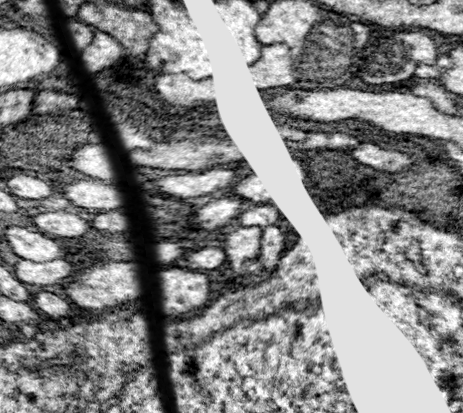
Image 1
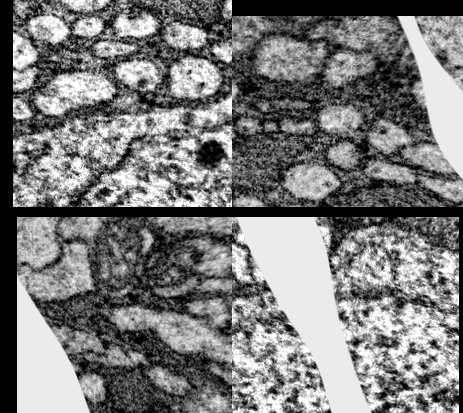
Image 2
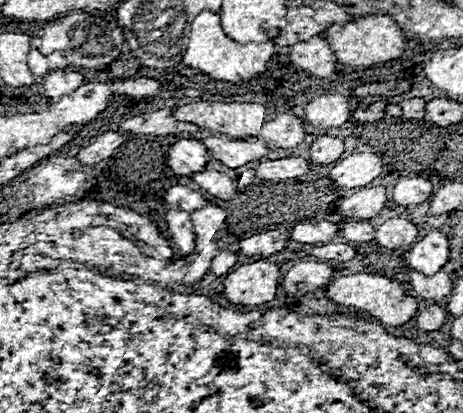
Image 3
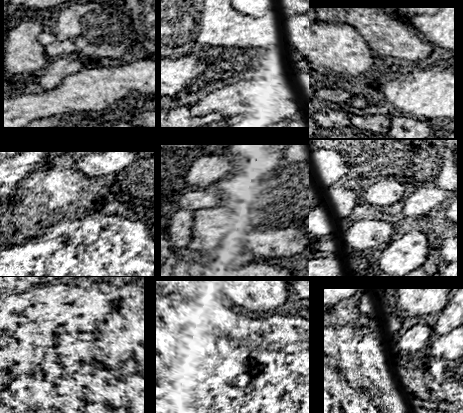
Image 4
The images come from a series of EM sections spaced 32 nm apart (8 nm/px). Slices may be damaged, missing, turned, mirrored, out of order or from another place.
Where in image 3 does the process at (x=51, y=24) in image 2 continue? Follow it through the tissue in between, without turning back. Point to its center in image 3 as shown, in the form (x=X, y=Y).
(x=396, y=232)

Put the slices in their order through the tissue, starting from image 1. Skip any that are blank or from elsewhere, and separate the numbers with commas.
1, 4, 2, 3

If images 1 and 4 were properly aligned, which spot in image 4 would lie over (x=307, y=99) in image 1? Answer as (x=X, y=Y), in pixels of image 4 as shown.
(x=187, y=66)

